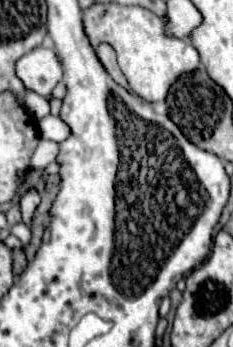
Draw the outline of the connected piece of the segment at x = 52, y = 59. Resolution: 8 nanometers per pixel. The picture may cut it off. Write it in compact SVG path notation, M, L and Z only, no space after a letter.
M34 48L16 62L16 74L26 88L50 98L54 86L62 80L62 64L52 48Z

